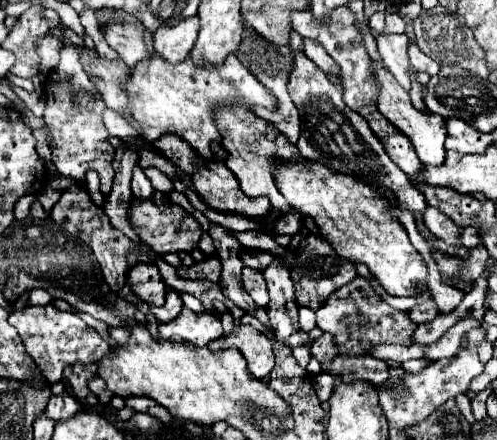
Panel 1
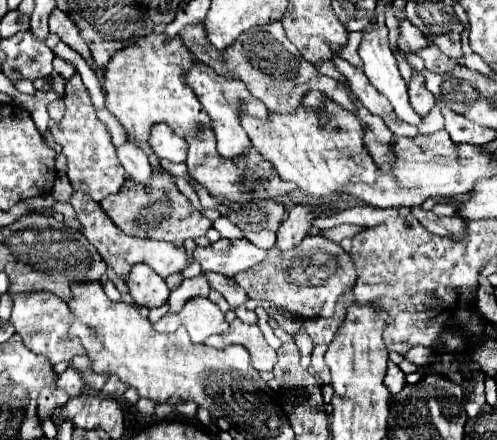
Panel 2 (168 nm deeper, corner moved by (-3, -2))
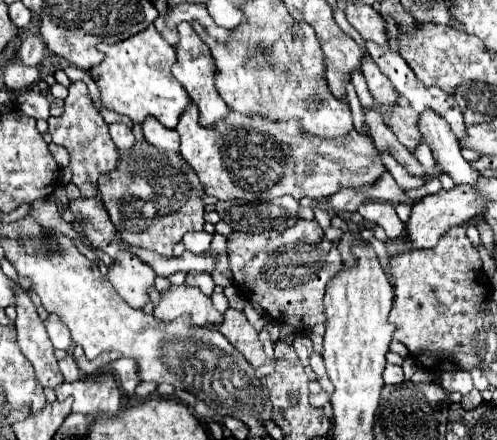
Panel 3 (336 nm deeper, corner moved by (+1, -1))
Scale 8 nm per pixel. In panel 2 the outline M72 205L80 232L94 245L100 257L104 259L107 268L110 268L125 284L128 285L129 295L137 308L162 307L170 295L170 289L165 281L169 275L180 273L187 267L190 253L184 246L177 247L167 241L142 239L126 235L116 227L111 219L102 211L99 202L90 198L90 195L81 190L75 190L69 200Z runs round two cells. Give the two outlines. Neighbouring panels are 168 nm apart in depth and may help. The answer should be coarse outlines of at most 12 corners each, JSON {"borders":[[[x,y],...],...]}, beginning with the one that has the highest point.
{"borders":[[[81,190],[69,200],[80,232],[122,281],[139,264],[162,278],[190,253],[126,235]],[[150,266],[132,267],[125,284],[139,309],[162,307],[170,289]]]}

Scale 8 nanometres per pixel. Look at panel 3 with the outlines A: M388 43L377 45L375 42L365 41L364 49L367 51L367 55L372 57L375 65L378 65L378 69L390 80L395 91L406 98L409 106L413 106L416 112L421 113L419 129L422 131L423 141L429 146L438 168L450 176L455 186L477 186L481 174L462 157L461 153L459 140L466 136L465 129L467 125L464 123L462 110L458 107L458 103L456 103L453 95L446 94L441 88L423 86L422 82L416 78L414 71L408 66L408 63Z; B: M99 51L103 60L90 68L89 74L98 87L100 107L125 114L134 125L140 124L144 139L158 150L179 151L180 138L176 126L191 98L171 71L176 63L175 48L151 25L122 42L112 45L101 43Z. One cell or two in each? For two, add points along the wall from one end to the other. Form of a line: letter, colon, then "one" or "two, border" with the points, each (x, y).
A: two, border (420, 112), (431, 109), (446, 122), (448, 128), (458, 140)
B: two, border (141, 124), (151, 114), (165, 126), (175, 129)

